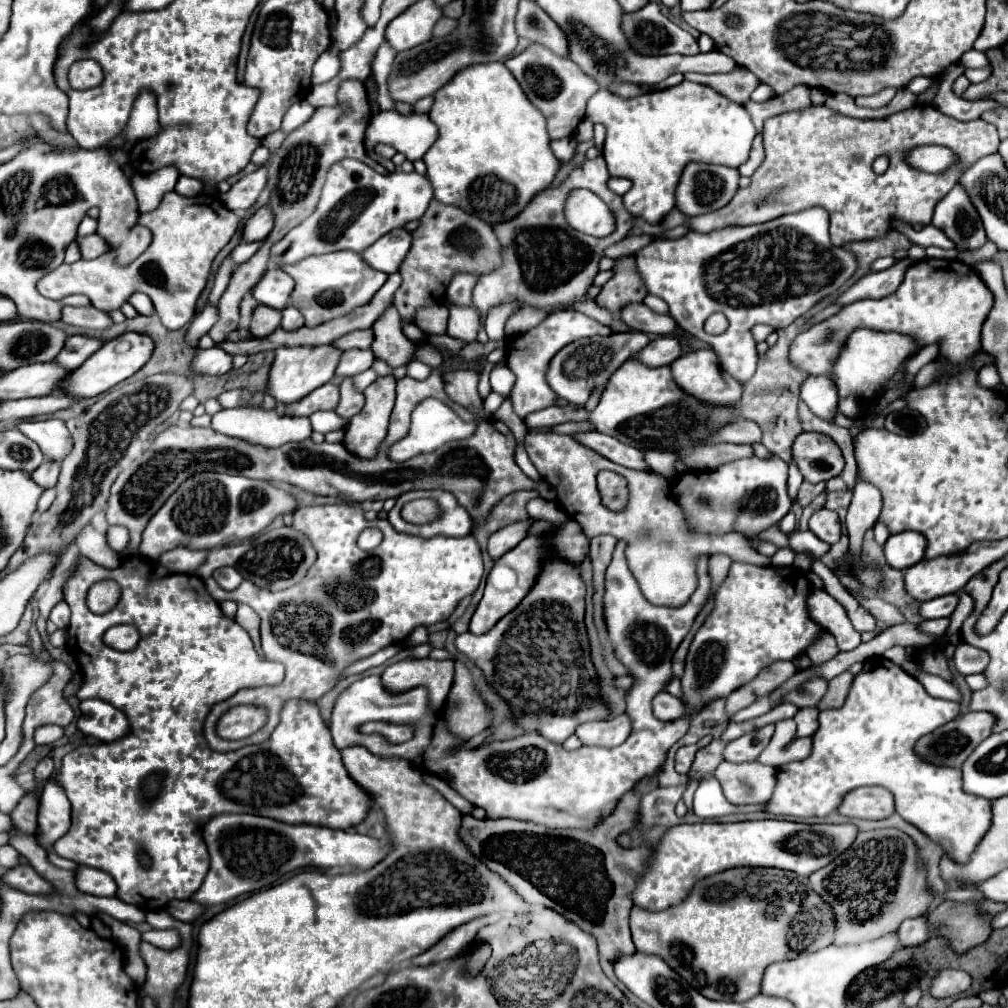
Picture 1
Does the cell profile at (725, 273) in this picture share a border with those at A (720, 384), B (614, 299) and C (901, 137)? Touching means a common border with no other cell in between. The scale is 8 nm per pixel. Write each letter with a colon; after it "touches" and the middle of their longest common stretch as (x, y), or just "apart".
A: touches (722, 368)
B: touches (640, 274)
C: touches (753, 223)

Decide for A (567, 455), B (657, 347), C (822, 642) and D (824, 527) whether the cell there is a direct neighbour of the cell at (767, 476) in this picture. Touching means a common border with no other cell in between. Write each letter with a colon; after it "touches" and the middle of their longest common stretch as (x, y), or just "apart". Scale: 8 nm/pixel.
A: touches (686, 522)
B: apart
C: apart
D: apart

